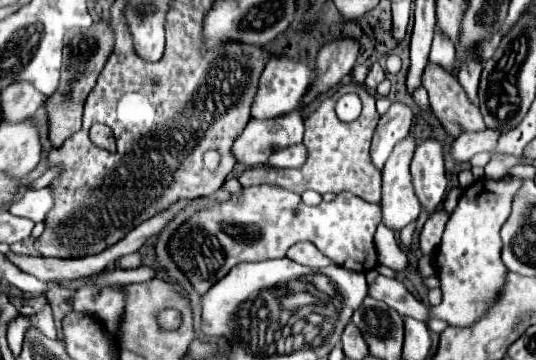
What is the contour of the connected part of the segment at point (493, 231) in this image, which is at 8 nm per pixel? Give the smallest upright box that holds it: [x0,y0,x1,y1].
[368,177,520,327]

